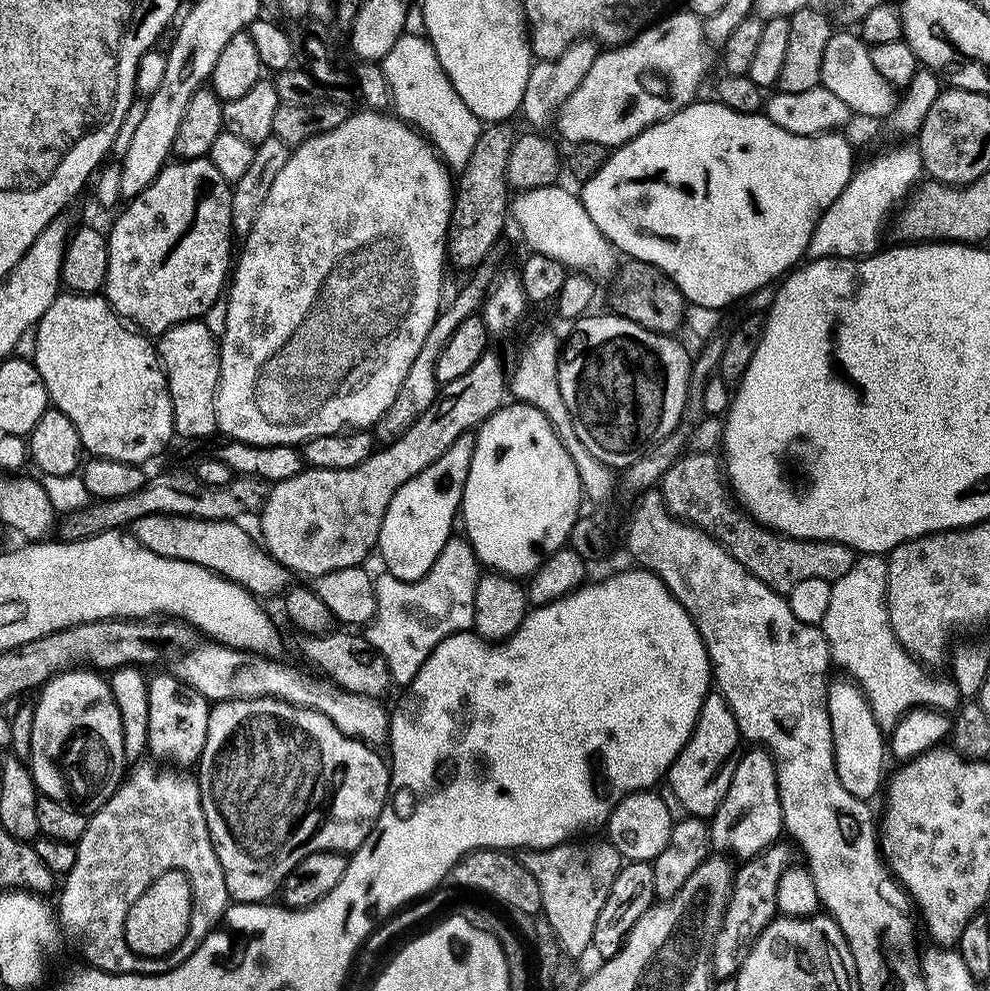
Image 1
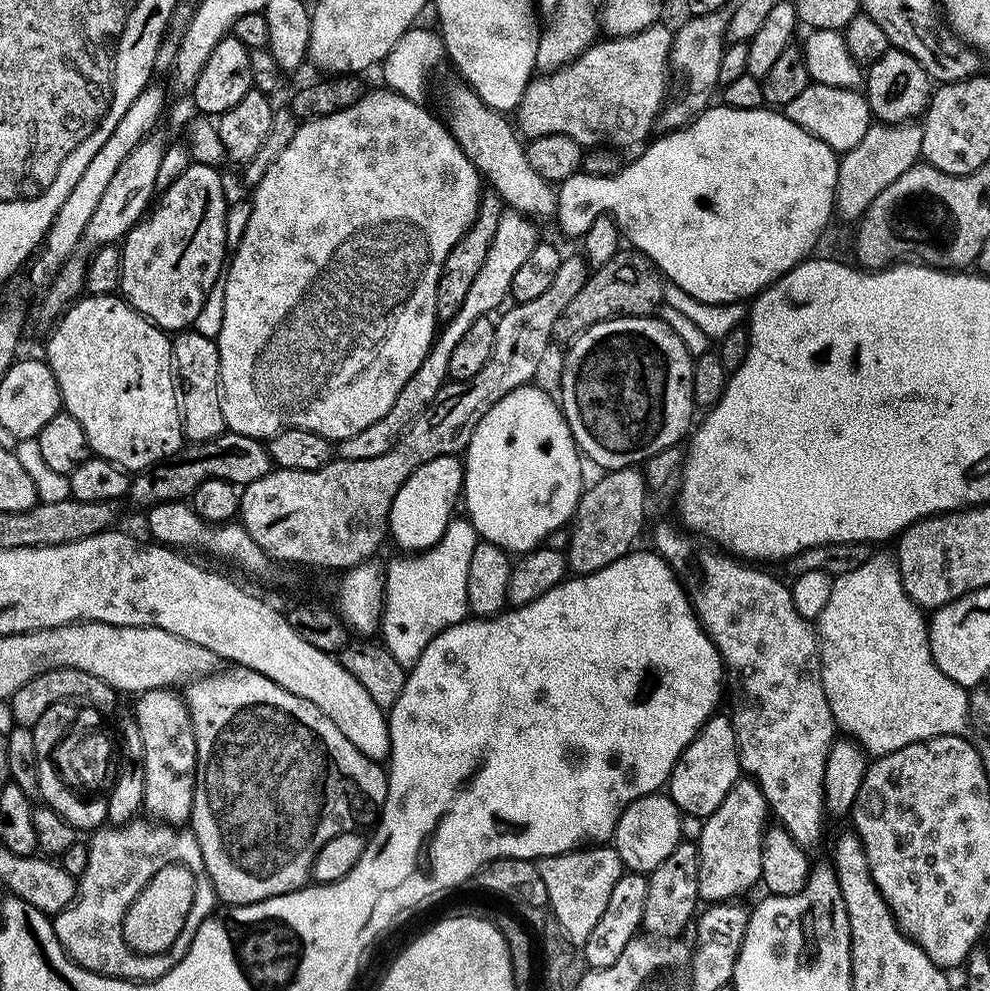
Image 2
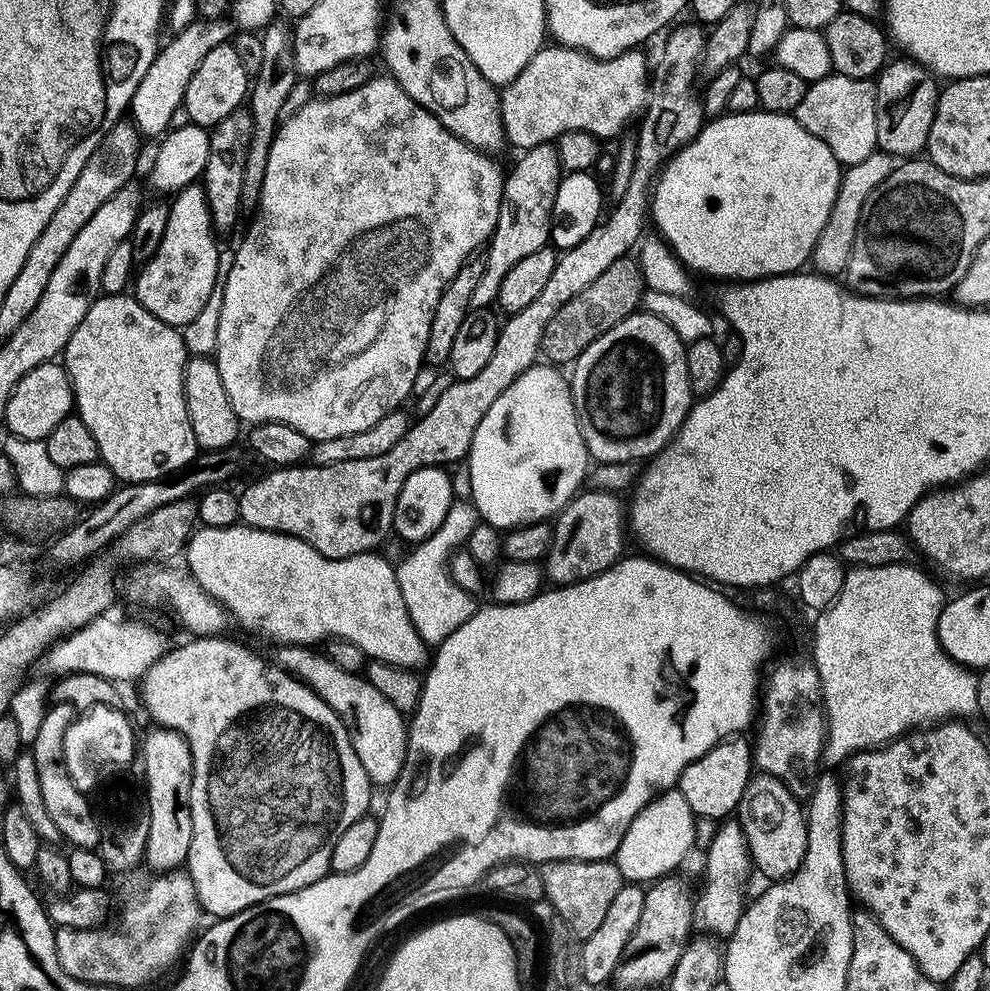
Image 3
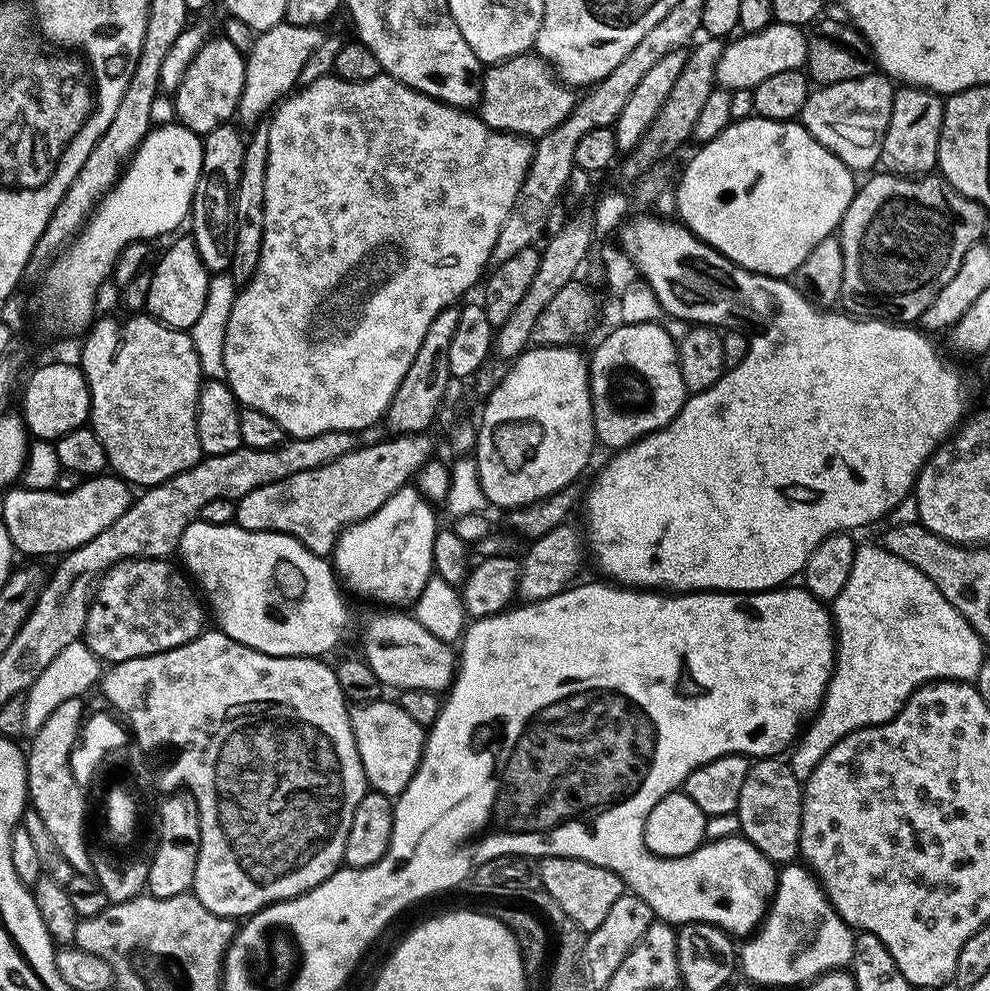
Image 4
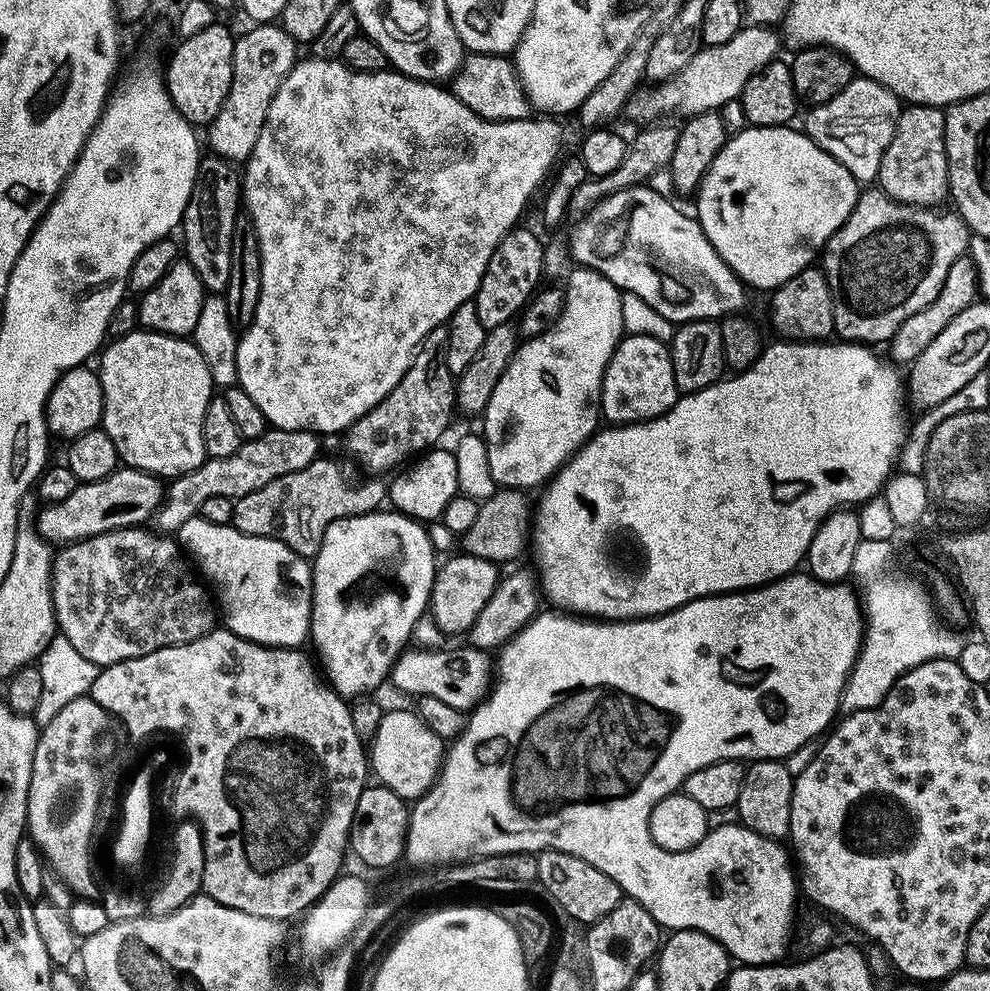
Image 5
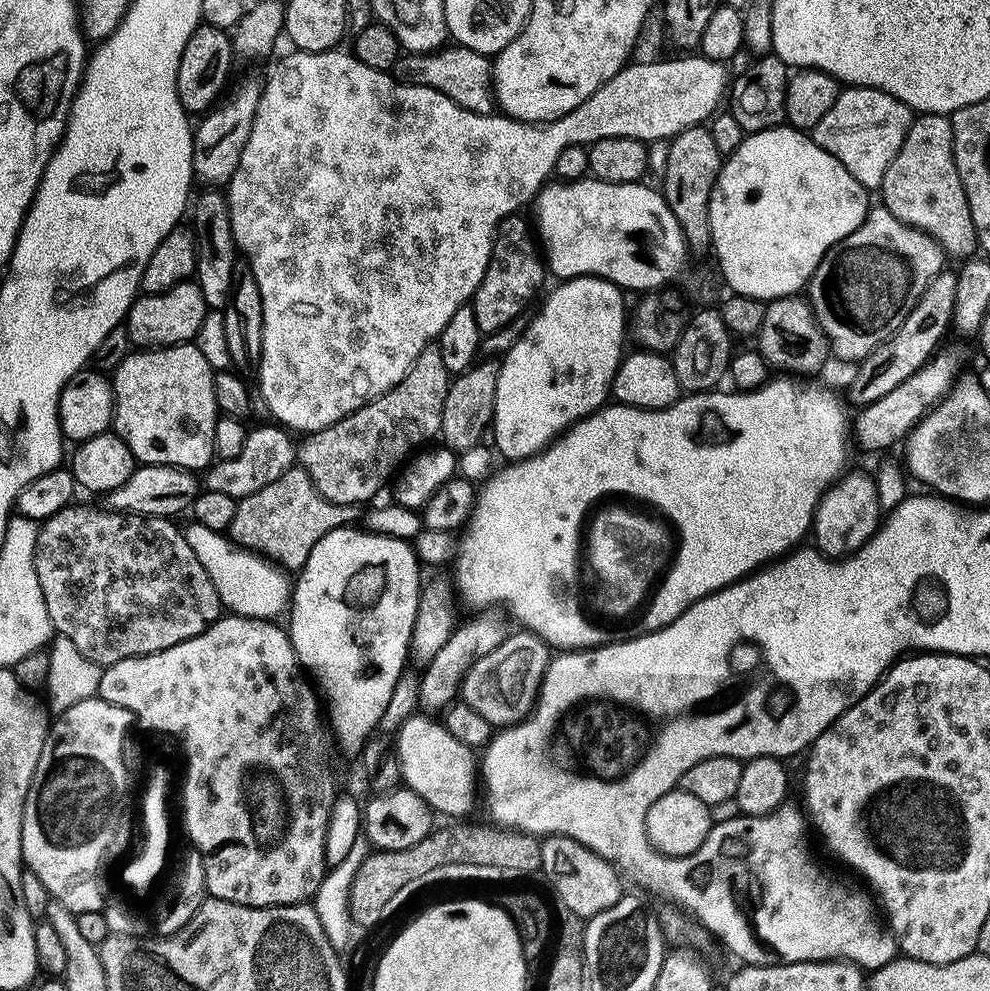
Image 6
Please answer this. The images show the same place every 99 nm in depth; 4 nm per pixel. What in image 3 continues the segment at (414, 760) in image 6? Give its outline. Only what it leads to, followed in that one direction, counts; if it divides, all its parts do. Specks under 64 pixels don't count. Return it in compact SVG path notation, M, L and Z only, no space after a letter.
M284 646L279 649L278 663L281 668L304 681L338 714L346 726L354 754L362 762L362 770L371 778L373 785L390 786L400 776L408 749L408 725L405 713L394 710L378 690L363 675L338 670L323 651L308 646Z

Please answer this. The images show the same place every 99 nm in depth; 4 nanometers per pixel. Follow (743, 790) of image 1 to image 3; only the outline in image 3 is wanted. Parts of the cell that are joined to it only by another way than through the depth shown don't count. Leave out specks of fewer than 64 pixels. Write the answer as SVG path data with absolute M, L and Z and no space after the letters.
M725 819L717 827L713 841L706 849L706 855L708 857L704 860L704 872L708 875L708 881L704 884L704 893L695 897L692 927L700 934L727 938L732 935L732 931L738 926L740 916L744 913L746 899L744 900L743 880L748 876L748 868L750 872L748 843L740 829L739 819Z

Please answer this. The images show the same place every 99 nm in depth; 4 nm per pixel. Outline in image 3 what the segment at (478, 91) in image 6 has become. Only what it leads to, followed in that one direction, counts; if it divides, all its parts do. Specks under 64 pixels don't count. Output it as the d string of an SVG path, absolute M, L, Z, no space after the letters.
M563 46L540 48L538 54L534 54L534 58L526 62L518 78L503 85L500 92L500 113L505 141L509 145L513 144L516 150L527 150L539 144L555 142L562 134L574 130L588 132L597 138L616 135L619 137L624 132L623 128L643 113L644 106L648 102L650 60L647 60L642 53L643 51L633 50L609 60L599 60L597 56L579 52L577 48Z

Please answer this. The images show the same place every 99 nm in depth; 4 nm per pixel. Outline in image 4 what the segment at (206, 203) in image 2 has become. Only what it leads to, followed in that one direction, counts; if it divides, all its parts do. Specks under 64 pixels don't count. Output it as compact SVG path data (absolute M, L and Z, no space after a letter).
M184 234L181 240L176 240L164 252L164 257L151 269L152 281L146 307L147 315L160 320L166 326L189 330L198 318L206 304L206 294L210 273L198 256L198 250L191 235Z

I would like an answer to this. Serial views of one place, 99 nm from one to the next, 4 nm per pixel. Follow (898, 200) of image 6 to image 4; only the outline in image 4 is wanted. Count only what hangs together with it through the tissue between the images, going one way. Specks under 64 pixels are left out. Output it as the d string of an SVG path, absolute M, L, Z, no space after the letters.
M900 86L896 88L894 106L890 114L890 126L884 135L880 164L898 176L928 174L936 168L938 142L942 134L945 97L929 88Z

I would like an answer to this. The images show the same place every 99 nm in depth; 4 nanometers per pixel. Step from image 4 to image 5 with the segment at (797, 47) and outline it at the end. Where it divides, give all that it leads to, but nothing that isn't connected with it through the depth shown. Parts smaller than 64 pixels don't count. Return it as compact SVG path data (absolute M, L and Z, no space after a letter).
M744 26L738 34L734 34L734 38L730 38L730 42L704 46L678 75L637 90L628 99L626 116L637 120L637 125L644 126L672 118L675 112L680 118L687 118L697 116L699 112L717 111L726 102L737 99L752 75L781 55L781 37L772 32L775 31L768 26Z

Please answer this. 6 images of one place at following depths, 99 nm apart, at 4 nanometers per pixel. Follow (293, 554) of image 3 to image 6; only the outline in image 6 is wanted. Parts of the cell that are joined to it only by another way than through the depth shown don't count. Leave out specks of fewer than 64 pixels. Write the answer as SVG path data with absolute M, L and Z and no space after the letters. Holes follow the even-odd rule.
M196 521L189 525L183 531L187 544L194 550L202 568L210 575L221 605L227 611L237 616L274 620L283 609L287 609L292 582L282 568L251 549L242 549L233 544L231 539L221 532L209 530ZM527 630L513 631L502 642L502 646L478 658L466 670L464 680L460 683L459 699L466 706L478 710L478 714L482 714L482 718L486 718L486 722L490 722L493 729L510 728L513 724L519 724L531 716L533 708L536 707L536 700L540 697L540 687L548 669L549 659L550 646L538 634Z

